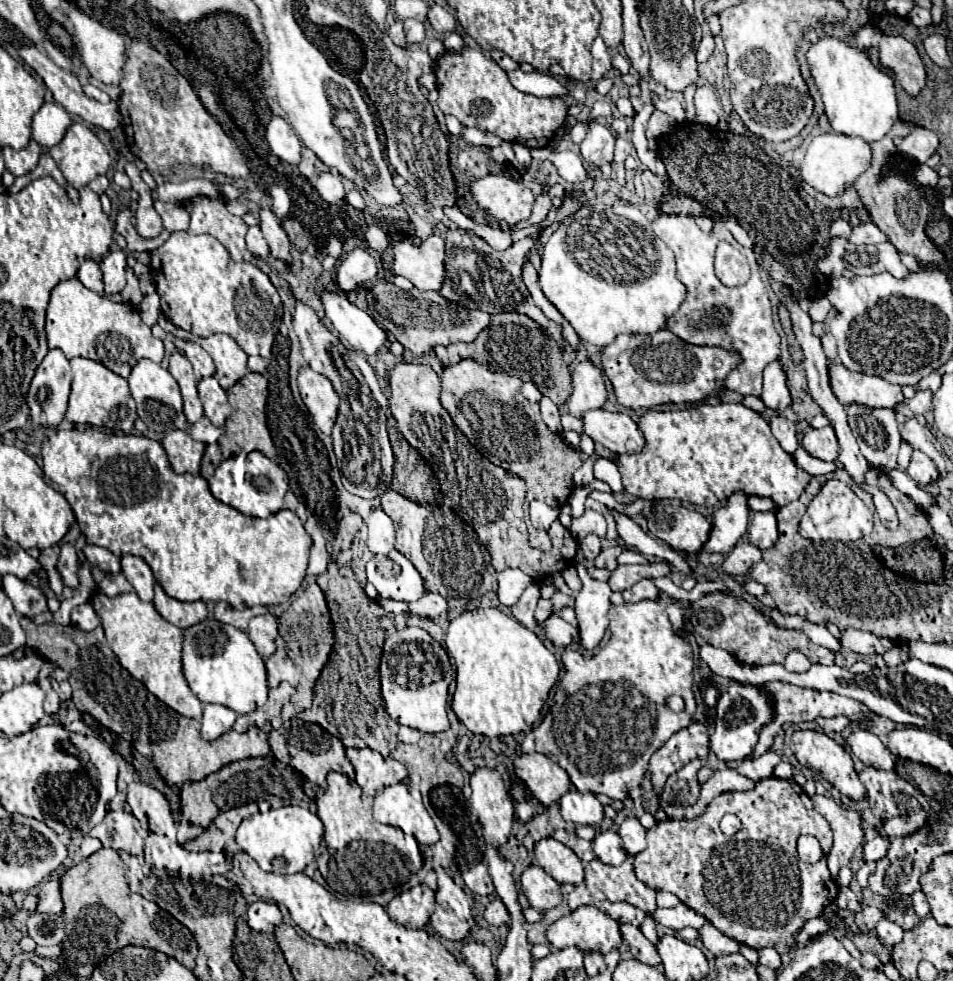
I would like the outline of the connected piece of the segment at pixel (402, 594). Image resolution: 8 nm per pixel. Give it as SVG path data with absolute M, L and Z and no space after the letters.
M397 550L375 556L367 564L367 582L371 582L381 598L399 602L417 602L427 592L417 568Z

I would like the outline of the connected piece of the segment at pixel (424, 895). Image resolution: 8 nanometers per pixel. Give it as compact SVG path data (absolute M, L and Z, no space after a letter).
M417 884L397 894L387 904L387 914L393 922L405 928L423 928L435 910L435 892L427 884Z

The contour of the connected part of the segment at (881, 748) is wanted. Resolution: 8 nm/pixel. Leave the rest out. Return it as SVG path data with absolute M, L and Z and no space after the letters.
M855 730L853 734L849 734L845 738L845 742L849 744L851 752L865 764L865 766L873 766L873 768L883 768L883 770L893 770L895 760L893 754L889 752L889 748L869 730Z

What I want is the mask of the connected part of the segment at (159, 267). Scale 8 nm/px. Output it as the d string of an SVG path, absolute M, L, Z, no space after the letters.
M173 232L161 248L151 252L151 276L155 280L157 294L161 296L161 312L177 328L203 338L223 332L229 334L245 350L245 354L257 354L263 358L271 356L277 324L283 316L281 298L267 274L263 274L257 266L249 262L233 262L229 252L217 238L209 234L191 236L187 232Z

